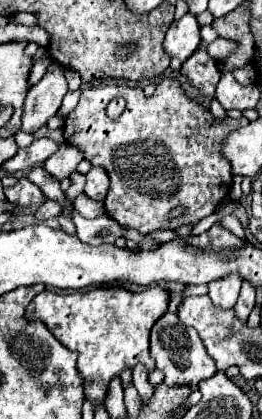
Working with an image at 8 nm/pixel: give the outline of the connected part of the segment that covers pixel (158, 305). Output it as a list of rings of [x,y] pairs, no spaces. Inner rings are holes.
[[[107,287],[71,295],[45,289],[29,303],[25,313],[27,319],[43,319],[67,349],[79,353],[77,369],[85,379],[85,397],[93,403],[103,403],[111,377],[127,367],[135,367],[135,363],[145,363],[149,371],[155,367],[155,361],[149,355],[149,333],[155,321],[167,313],[167,305],[169,291],[161,287],[149,287],[139,293]]]

